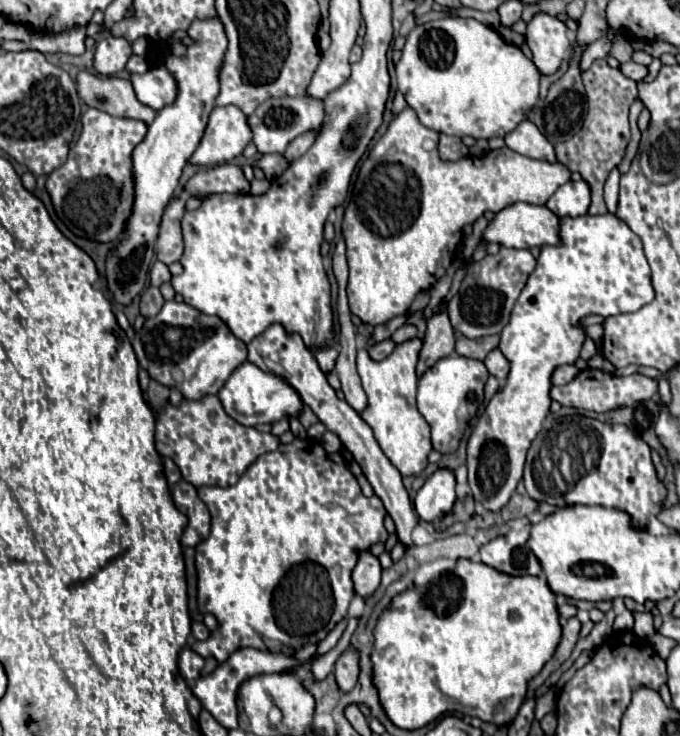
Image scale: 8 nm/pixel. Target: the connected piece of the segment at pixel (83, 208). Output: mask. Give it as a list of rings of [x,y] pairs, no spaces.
[[[87,109],[81,117],[81,123],[81,137],[69,151],[67,163],[49,175],[47,191],[53,199],[59,219],[69,227],[69,231],[85,239],[109,243],[123,233],[125,215],[129,217],[131,213],[131,151],[145,137],[147,125],[135,119],[113,117],[99,109]]]

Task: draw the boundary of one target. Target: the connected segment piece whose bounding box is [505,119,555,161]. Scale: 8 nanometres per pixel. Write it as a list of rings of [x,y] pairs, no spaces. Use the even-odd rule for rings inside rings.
[[[529,119],[519,123],[519,127],[505,137],[505,143],[511,151],[517,151],[521,155],[527,155],[533,159],[555,161],[553,145],[543,137],[543,133]]]

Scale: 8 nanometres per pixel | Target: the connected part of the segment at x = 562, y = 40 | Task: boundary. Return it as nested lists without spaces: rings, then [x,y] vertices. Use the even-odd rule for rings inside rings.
[[[535,13],[527,23],[527,45],[533,51],[533,63],[543,75],[555,73],[565,55],[569,55],[571,41],[561,19],[549,13]]]

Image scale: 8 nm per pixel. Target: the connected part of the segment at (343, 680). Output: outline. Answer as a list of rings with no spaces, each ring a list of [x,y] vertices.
[[[349,647],[347,651],[343,651],[335,663],[333,673],[341,691],[353,689],[359,677],[359,651],[355,651],[355,647]]]

